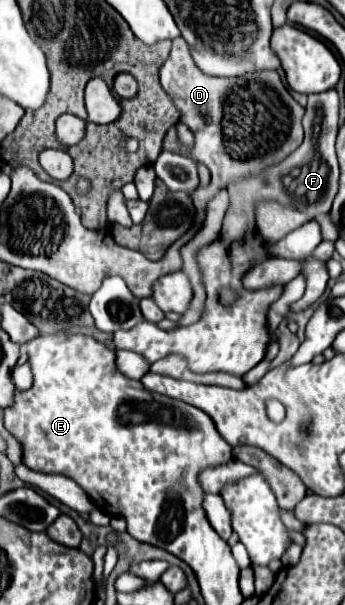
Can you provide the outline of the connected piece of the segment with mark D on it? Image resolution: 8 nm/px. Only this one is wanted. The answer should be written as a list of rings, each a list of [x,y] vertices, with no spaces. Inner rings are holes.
[[[176,37],[172,43],[172,53],[160,67],[160,83],[180,109],[180,121],[194,131],[190,155],[198,157],[198,161],[212,173],[210,185],[206,189],[198,187],[192,193],[194,205],[208,205],[220,189],[228,187],[230,179],[258,175],[266,167],[284,161],[302,143],[304,107],[286,91],[276,71],[252,71],[240,77],[212,77],[196,67],[190,47],[182,37]],[[222,121],[226,121],[226,133]],[[226,135],[232,135],[232,157],[226,149]]]

